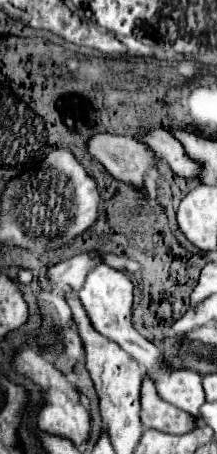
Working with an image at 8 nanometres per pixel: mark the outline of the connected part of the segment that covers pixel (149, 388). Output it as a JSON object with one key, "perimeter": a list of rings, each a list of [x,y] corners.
{"perimeter":[[[142,376],[142,410],[140,418],[146,428],[154,428],[168,434],[186,434],[198,426],[196,418],[176,406],[164,402],[150,376]]]}

